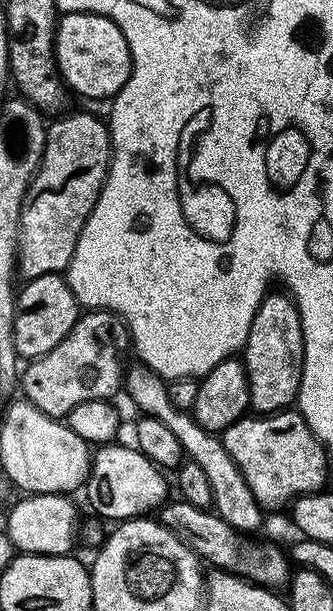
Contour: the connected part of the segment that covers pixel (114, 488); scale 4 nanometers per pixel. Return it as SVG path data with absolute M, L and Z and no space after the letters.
M102 445L92 455L87 483L87 490L90 490L90 504L95 509L101 510L104 508L105 502L112 500L114 494L126 506L124 517L129 520L138 517L141 511L153 509L156 511L158 508L164 507L170 495L168 496L168 484L161 479L162 471L154 466L148 456L141 453L140 449L128 450L127 447L119 445Z

